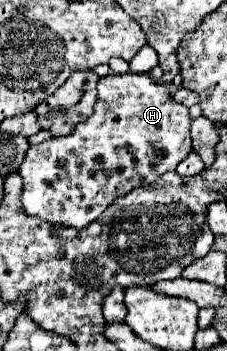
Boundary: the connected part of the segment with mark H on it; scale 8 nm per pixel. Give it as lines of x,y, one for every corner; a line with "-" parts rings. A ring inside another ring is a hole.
145,73
107,75
97,83
97,107
95,113
75,127
67,137
53,137
35,147
29,147
19,175
23,177
21,205
25,215
37,217
49,223
61,223
65,227
85,227
95,221
115,199
127,195
139,185
153,183
159,175
173,171
191,151
189,135
189,109
175,103
163,83
153,81

